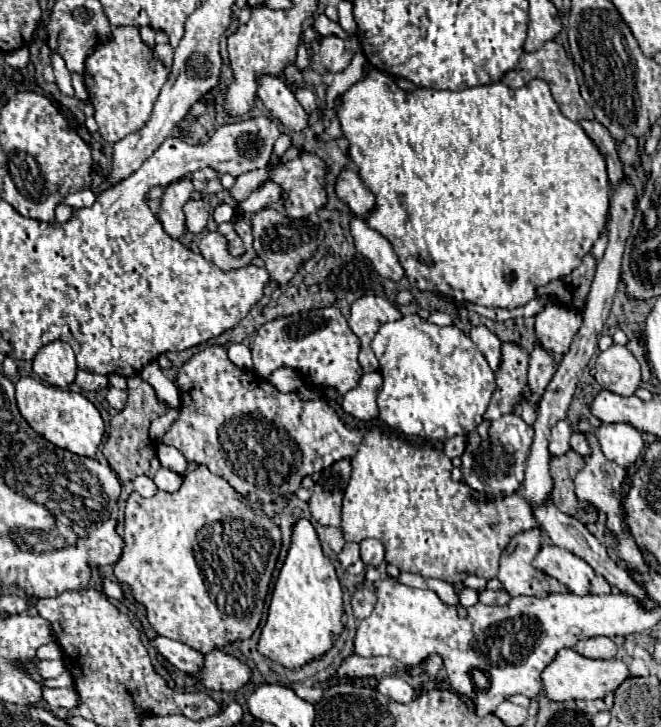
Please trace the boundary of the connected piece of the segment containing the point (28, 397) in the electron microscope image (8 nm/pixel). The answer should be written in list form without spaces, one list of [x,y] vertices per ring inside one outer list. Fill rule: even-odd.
[[[20,377],[16,383],[16,403],[28,425],[44,439],[56,447],[68,449],[70,453],[96,457],[98,445],[104,437],[104,421],[100,417],[100,411],[78,389],[60,389],[46,385],[34,377]]]

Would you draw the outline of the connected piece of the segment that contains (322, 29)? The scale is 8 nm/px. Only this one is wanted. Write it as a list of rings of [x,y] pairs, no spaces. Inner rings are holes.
[[[324,13],[319,15],[319,22],[314,22],[313,26],[324,37],[336,35],[340,38],[346,38],[349,35],[338,23],[330,21]]]

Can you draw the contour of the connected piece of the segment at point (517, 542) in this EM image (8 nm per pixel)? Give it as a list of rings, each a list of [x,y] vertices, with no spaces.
[[[530,529],[526,533],[514,535],[510,545],[502,551],[500,557],[500,571],[496,579],[508,591],[510,597],[518,595],[538,595],[542,591],[548,593],[564,593],[566,587],[556,579],[550,579],[538,573],[532,567],[532,559],[540,551],[542,531]]]

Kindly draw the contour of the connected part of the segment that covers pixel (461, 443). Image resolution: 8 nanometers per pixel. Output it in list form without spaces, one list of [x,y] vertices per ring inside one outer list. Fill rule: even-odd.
[[[450,437],[446,443],[444,443],[444,453],[454,459],[454,457],[460,457],[462,451],[466,449],[466,439],[464,437]]]

